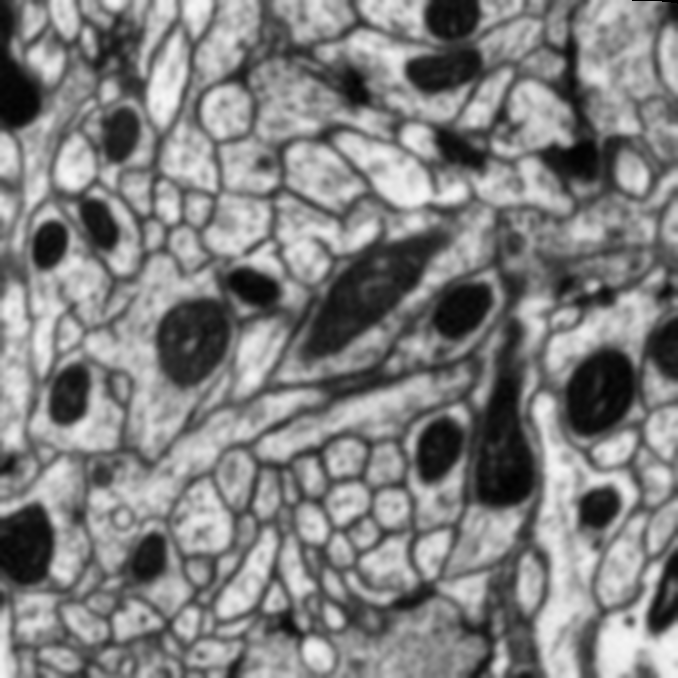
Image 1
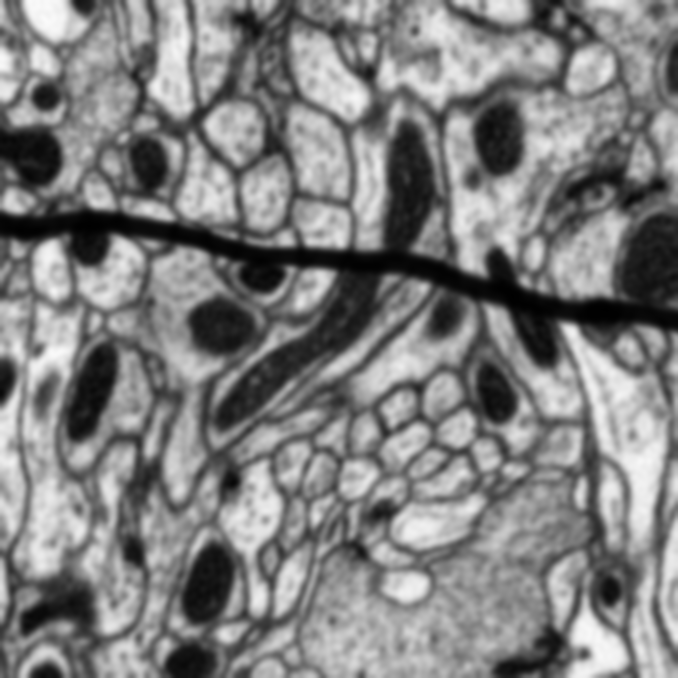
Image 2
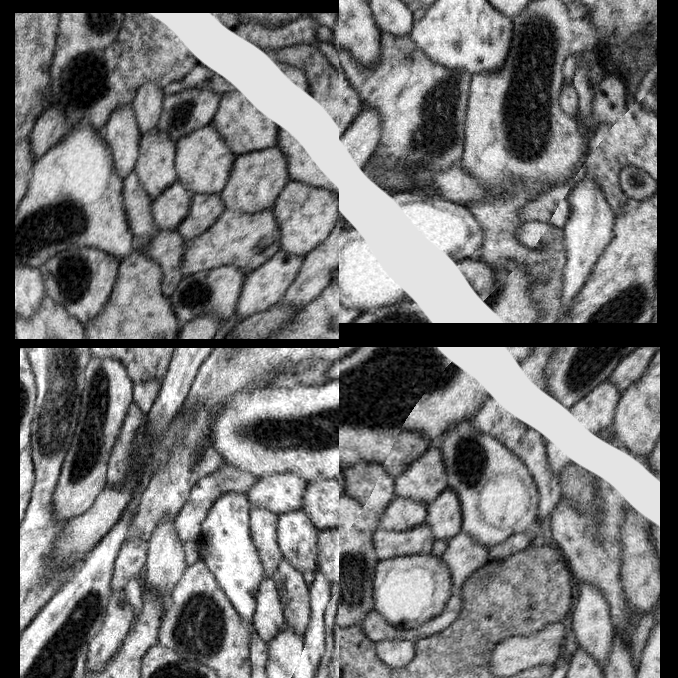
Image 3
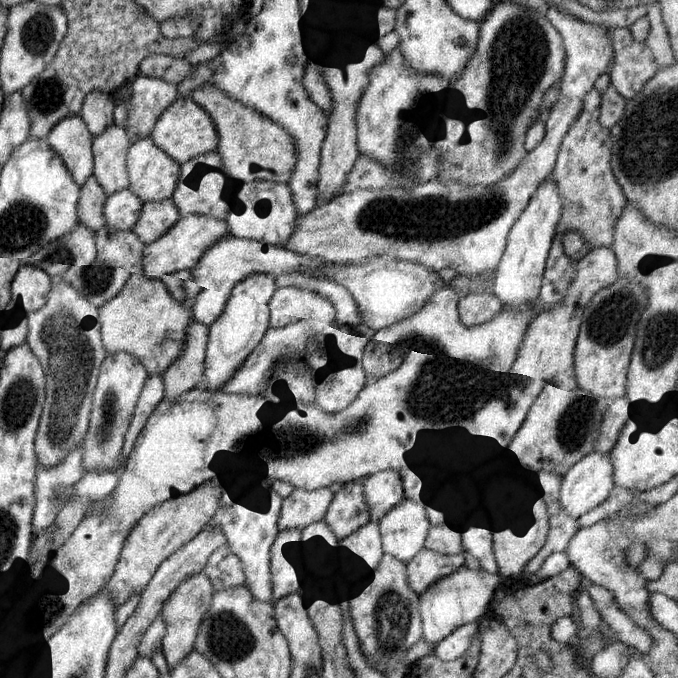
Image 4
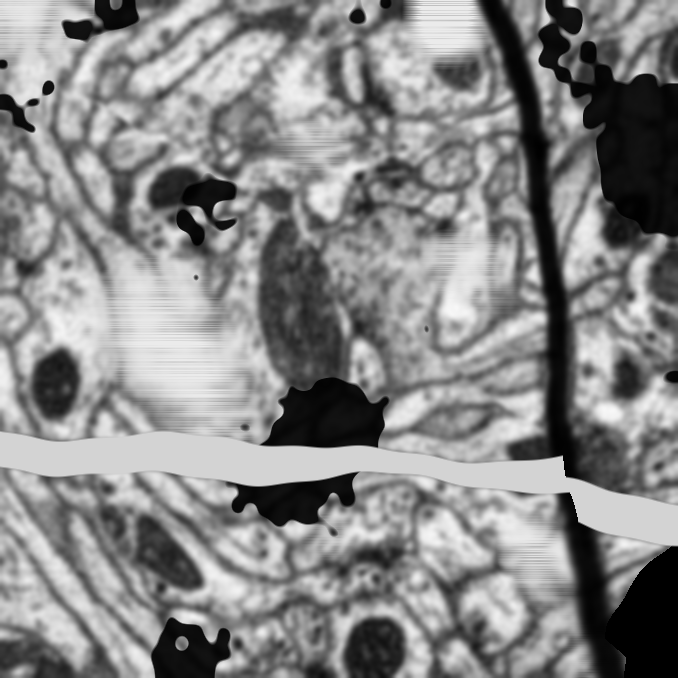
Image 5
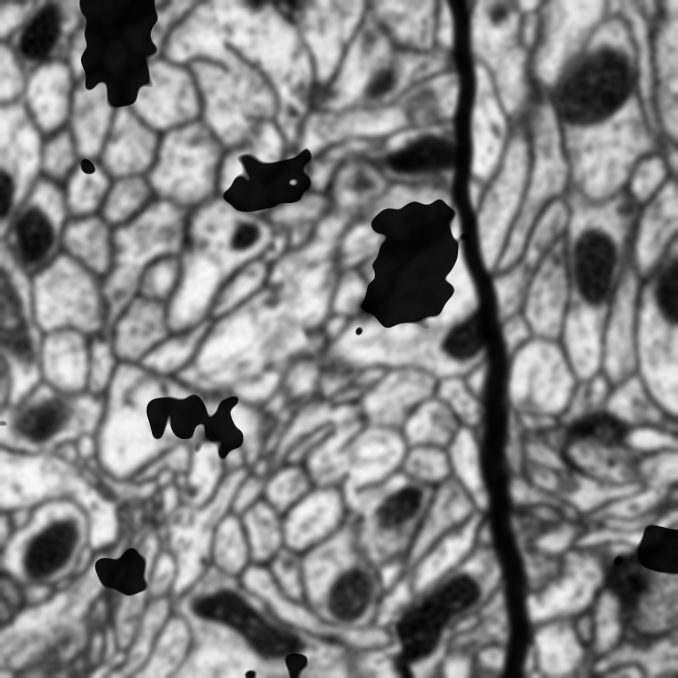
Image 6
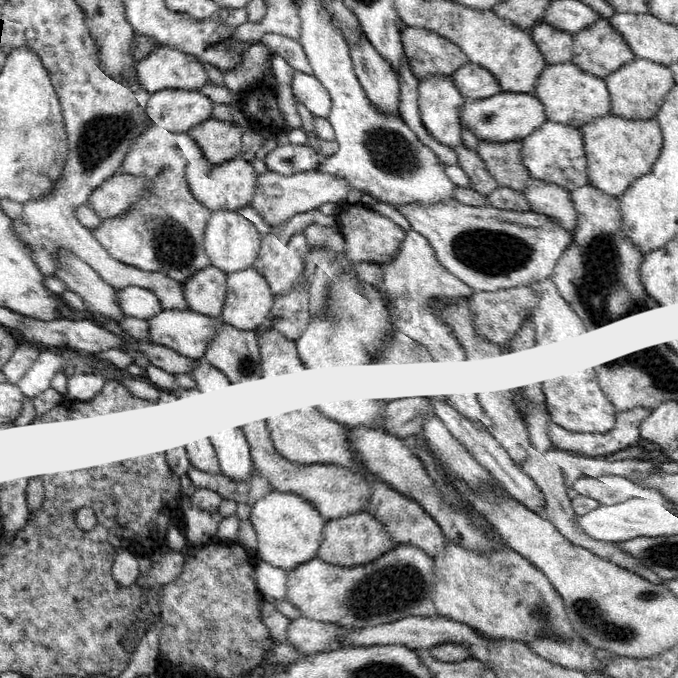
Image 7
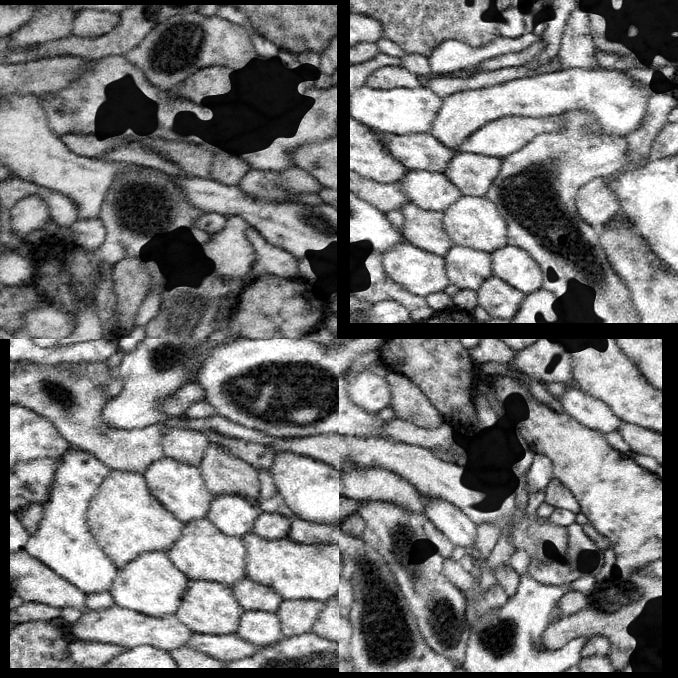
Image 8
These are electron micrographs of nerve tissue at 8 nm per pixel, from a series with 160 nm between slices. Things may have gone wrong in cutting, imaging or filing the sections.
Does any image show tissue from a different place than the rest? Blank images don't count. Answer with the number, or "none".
5

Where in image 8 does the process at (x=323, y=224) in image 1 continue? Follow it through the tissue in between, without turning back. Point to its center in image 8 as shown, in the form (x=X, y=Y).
(x=183, y=490)

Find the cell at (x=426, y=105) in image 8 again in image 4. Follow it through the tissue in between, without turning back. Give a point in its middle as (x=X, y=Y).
(x=587, y=485)

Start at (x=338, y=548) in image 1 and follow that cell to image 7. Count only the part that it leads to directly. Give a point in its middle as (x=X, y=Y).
(x=119, y=192)

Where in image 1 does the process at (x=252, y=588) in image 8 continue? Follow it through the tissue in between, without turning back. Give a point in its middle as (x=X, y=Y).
(x=199, y=207)

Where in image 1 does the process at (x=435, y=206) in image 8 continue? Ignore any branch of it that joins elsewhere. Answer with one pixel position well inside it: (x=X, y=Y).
(x=392, y=509)

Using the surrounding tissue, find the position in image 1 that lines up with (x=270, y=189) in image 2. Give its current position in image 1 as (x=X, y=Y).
(x=235, y=167)

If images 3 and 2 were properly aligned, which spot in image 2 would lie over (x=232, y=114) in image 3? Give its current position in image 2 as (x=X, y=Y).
(x=202, y=141)

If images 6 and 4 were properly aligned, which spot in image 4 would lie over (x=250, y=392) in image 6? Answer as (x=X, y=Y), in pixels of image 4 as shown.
(x=302, y=422)

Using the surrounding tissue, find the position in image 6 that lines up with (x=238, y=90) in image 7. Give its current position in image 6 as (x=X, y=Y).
(x=232, y=501)

